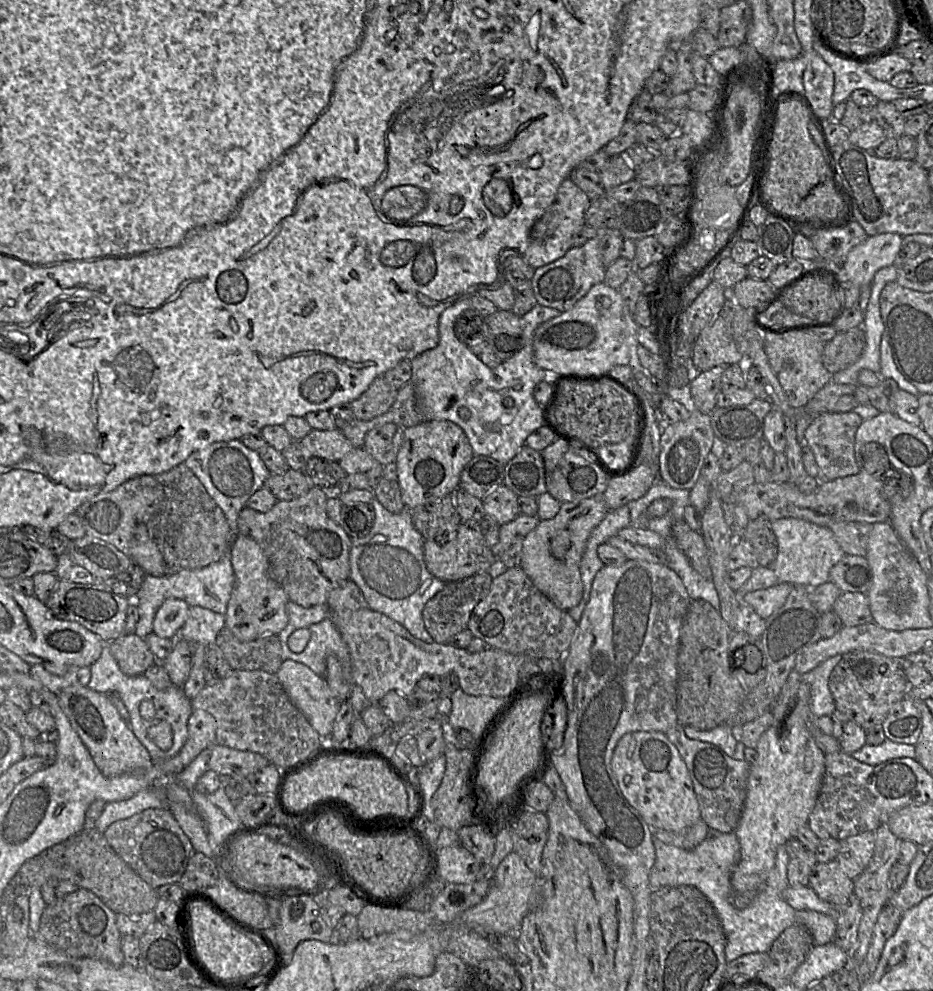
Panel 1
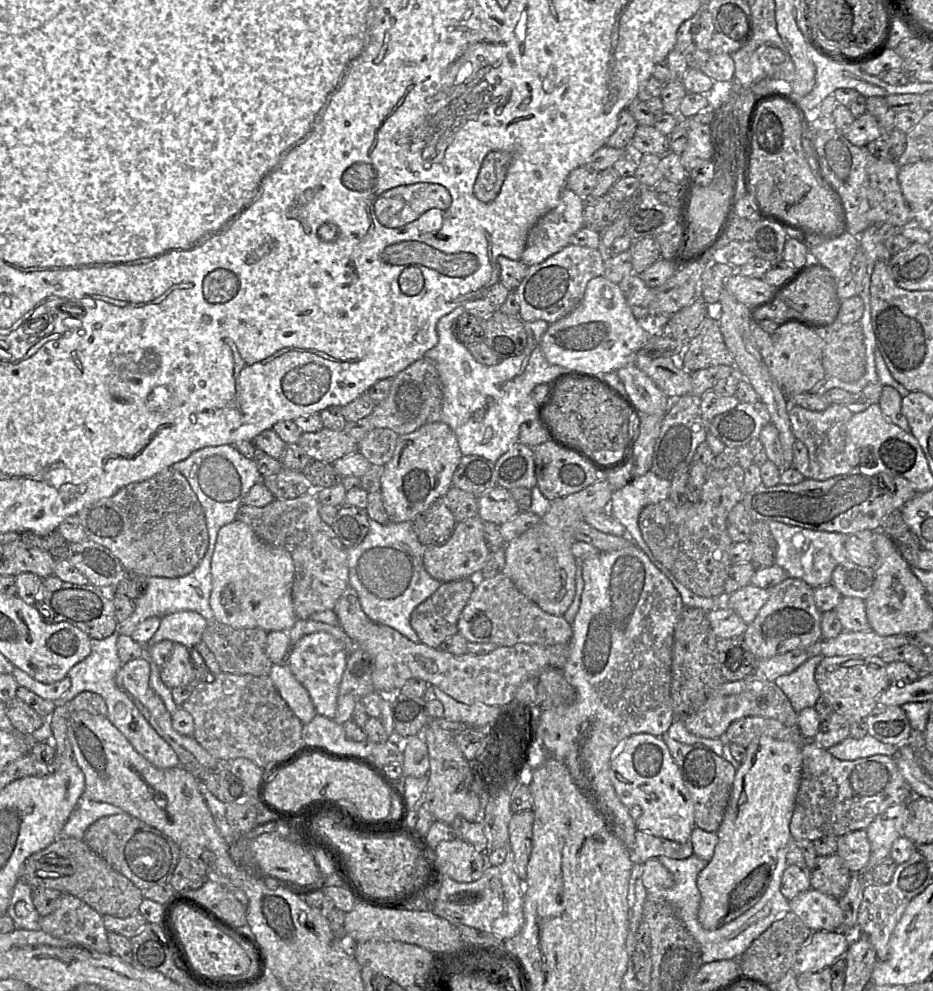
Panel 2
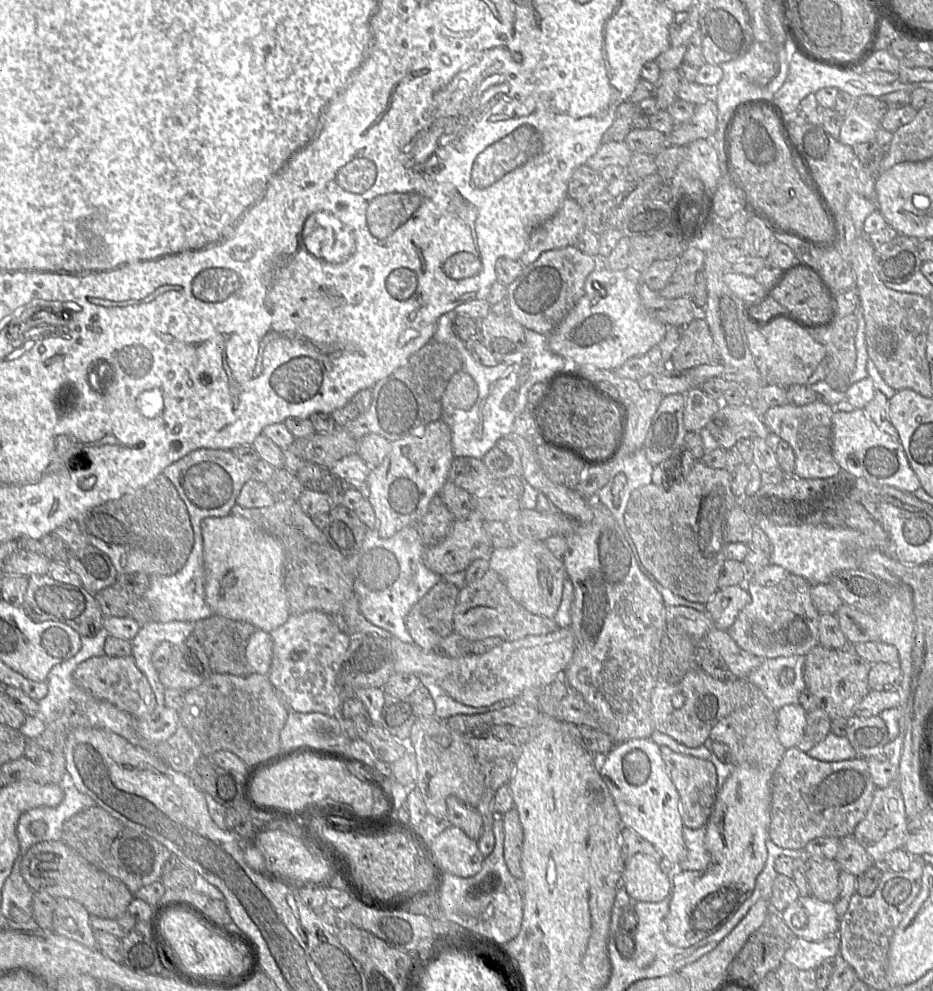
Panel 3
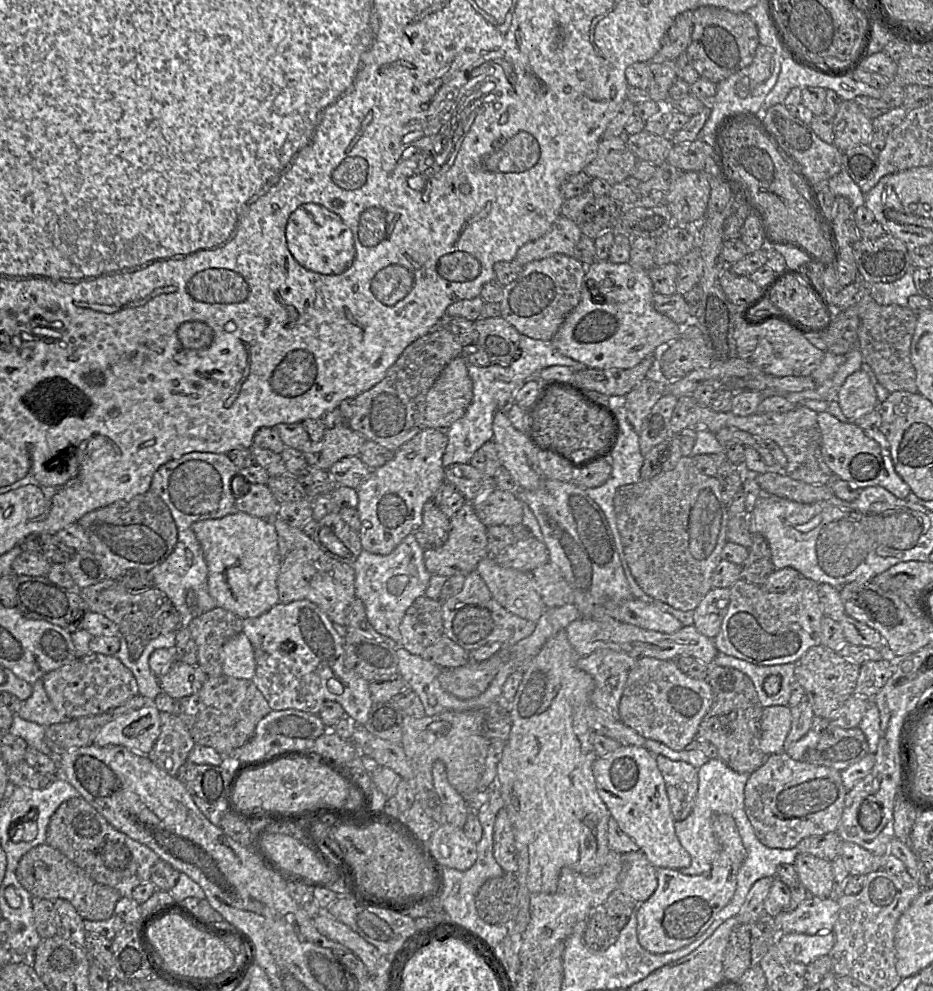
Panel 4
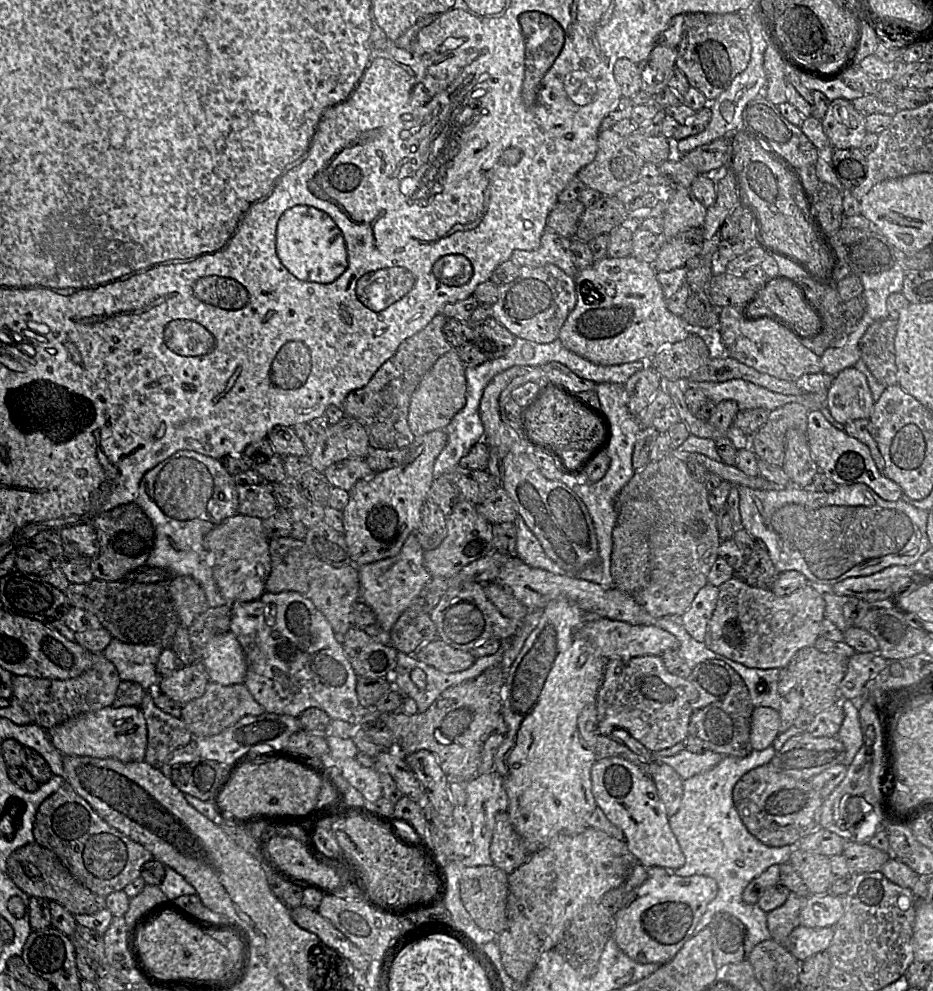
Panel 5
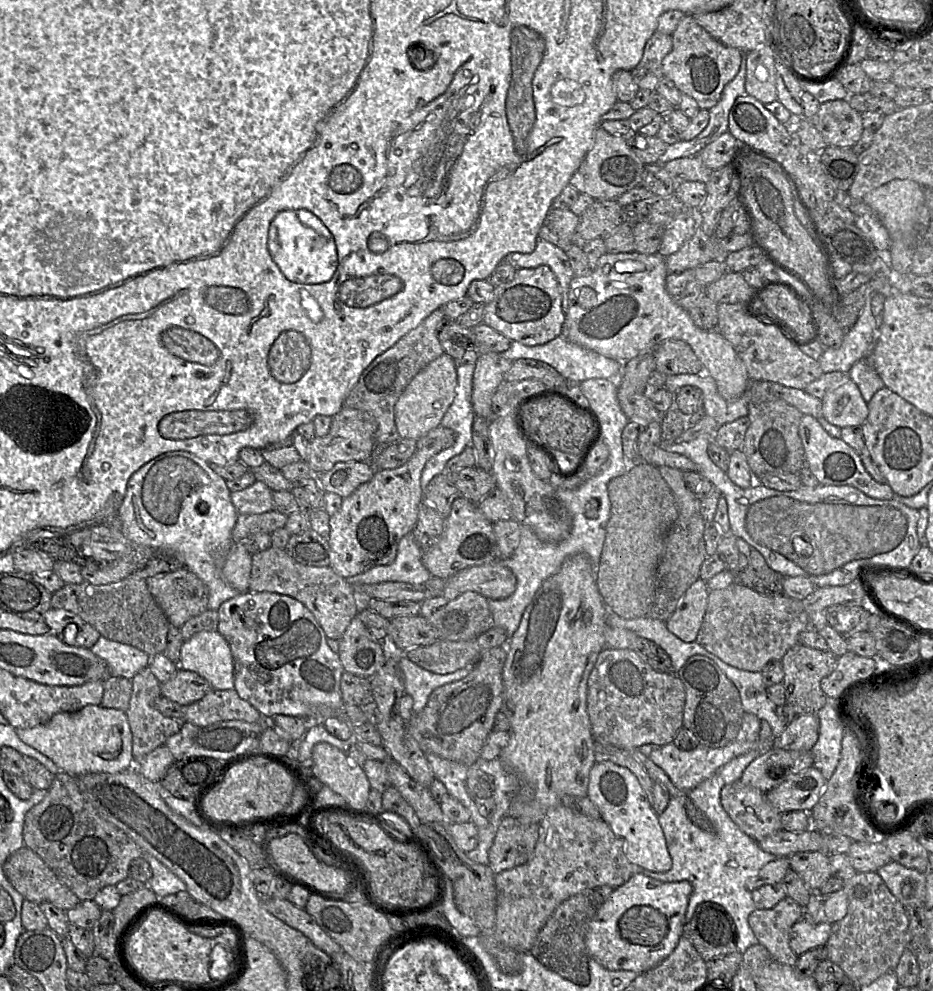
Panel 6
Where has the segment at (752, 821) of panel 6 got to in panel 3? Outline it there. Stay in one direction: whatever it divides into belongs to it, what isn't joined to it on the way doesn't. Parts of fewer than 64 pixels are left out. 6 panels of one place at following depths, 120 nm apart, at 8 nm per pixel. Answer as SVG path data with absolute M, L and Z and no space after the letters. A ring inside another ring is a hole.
M797 747L787 749L772 775L767 838L781 848L803 850L815 838L852 836L876 789L865 759L823 762Z

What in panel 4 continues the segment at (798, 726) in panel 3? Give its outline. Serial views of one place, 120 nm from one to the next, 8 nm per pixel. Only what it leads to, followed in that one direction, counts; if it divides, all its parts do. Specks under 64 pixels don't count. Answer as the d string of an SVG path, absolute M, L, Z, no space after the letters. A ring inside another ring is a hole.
M789 706L765 707L760 721L759 746L761 750L768 755L783 753L791 724L792 716Z

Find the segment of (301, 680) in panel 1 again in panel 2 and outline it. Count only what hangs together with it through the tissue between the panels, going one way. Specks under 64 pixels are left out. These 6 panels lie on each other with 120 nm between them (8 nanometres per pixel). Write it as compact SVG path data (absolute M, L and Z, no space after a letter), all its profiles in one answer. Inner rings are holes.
M273 663L268 677L303 724L309 723L317 715L307 689L295 678L286 663Z

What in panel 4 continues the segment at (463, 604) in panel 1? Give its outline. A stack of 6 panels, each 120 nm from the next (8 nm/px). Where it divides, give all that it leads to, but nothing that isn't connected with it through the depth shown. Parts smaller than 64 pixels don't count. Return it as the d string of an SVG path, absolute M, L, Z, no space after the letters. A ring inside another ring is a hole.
M425 595L418 597L407 609L400 625L400 647L405 648L411 654L421 655L423 651L435 644L444 636L442 617L442 605L444 601L432 599Z

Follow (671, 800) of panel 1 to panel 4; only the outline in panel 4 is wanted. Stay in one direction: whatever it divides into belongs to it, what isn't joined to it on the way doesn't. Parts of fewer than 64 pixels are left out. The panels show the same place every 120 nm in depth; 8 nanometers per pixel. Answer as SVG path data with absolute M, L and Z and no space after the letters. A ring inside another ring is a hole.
M622 746L608 756L599 757L593 765L593 773L598 793L608 807L612 818L636 842L652 865L656 868L676 870L690 865L690 855L676 835L676 820L671 811L665 781L653 754L644 747Z

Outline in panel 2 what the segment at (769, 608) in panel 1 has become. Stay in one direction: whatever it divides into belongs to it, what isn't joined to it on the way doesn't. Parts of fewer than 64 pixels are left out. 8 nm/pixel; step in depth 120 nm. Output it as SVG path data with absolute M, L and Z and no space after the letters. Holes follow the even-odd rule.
M748 584L724 597L721 603L736 612L742 620L751 623L770 596L770 588L760 588Z

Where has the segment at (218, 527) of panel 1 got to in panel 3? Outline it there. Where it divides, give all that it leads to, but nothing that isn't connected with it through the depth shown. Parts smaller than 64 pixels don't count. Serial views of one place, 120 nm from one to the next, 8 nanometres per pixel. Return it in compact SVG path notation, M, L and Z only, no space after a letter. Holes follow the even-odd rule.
M163 473L133 493L88 509L76 520L88 544L104 552L118 574L173 575L184 567L194 545L186 505Z

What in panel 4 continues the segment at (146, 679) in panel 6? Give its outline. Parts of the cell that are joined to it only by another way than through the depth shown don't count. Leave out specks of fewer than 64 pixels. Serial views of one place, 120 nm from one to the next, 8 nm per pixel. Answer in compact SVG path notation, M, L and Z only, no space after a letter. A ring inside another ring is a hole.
M160 712L160 721L159 737L147 756L157 767L176 777L195 742L178 715Z

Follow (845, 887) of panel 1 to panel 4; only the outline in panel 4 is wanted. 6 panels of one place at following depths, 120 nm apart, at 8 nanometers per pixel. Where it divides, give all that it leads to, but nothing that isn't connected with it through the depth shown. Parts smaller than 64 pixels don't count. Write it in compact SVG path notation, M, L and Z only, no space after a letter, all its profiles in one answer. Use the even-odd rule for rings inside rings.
M799 853L793 866L800 883L806 888L809 895L819 898L834 895L834 875L831 861L811 854Z

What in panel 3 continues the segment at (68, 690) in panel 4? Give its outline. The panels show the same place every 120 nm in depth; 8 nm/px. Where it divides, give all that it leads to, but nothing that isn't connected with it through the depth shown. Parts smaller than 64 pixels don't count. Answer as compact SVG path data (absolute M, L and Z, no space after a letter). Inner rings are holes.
M92 657L80 663L73 672L74 683L97 700L107 701L136 719L148 717L157 706L155 695L133 657Z

